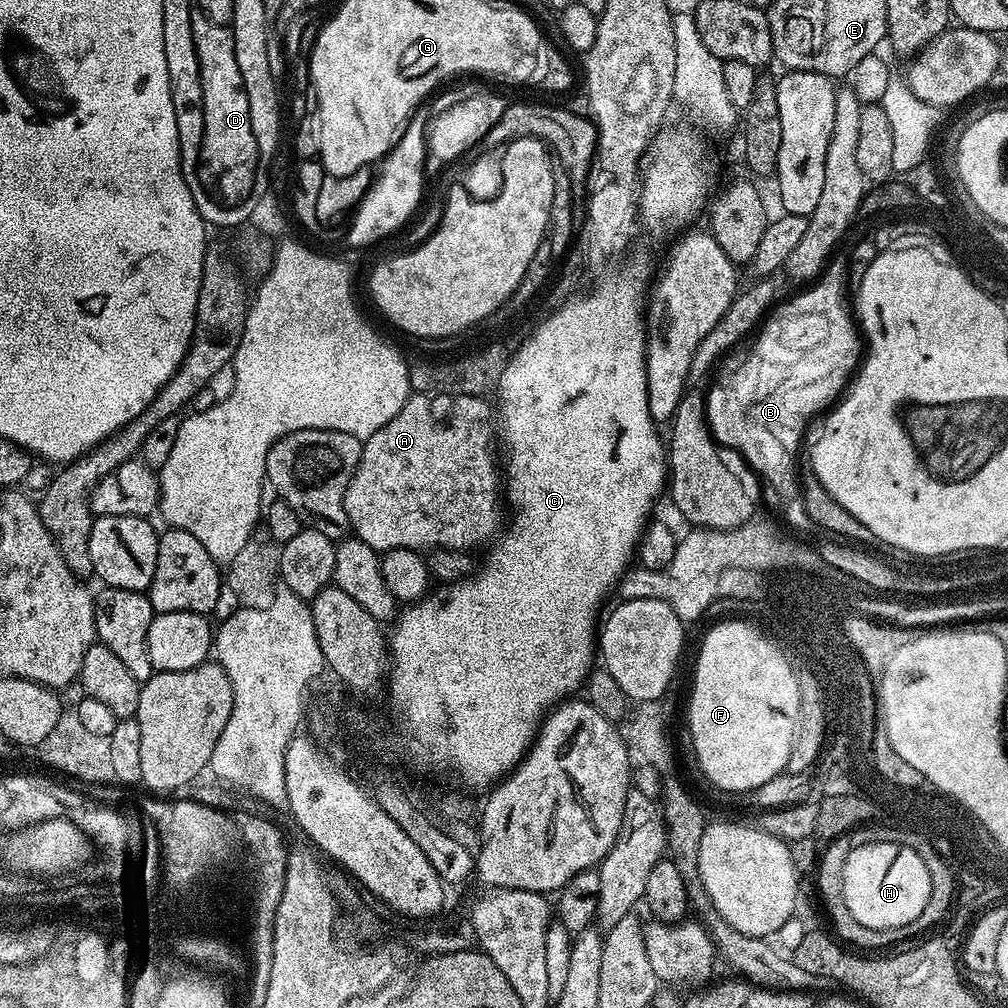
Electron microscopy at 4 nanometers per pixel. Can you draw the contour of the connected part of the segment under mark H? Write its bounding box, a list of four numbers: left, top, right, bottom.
[840,841,932,928]

